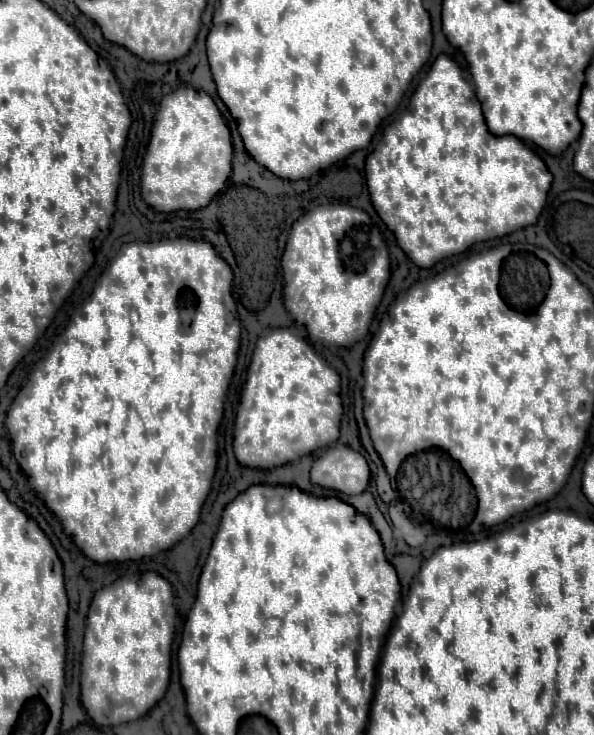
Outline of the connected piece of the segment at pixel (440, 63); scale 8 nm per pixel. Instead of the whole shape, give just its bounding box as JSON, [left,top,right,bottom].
[366,55,552,269]

